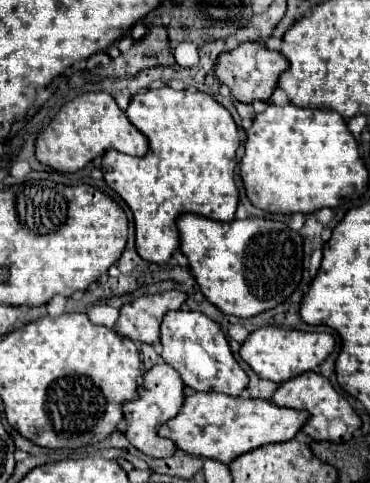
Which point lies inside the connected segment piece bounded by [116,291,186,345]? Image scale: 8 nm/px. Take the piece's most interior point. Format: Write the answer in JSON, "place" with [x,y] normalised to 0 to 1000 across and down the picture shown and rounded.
{"place":[376,663]}

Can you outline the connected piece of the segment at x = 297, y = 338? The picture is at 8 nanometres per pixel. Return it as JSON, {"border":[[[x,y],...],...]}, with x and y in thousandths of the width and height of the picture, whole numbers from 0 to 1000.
{"border":[[[703,677],[670,694],[649,718],[649,739],[686,764],[708,785],[768,793],[811,772],[854,764],[903,723],[903,698],[892,689],[822,689],[773,685],[762,677]]]}

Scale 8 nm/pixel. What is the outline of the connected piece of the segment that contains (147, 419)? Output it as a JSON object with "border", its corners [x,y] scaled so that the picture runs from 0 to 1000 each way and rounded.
{"border":[[[432,752],[389,772],[384,801],[373,801],[373,822],[357,830],[341,830],[330,839],[335,872],[346,880],[335,901],[378,938],[389,938],[411,950],[443,950],[476,934],[476,921],[459,909],[438,909],[422,896],[438,876],[449,876],[454,867],[481,859],[492,830],[497,830],[492,805],[497,805],[497,793],[486,793],[486,781],[476,776],[476,768],[465,768],[465,760],[449,760],[449,752]]]}

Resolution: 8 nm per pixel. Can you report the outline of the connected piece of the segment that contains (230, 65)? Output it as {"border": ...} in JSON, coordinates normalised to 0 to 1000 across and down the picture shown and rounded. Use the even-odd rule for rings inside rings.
{"border":[[[654,89],[627,106],[611,106],[584,126],[584,159],[605,172],[638,209],[649,213],[686,213],[686,209],[724,209],[751,176],[757,151],[778,143],[778,126],[757,106],[730,106],[719,93],[703,89]]]}

